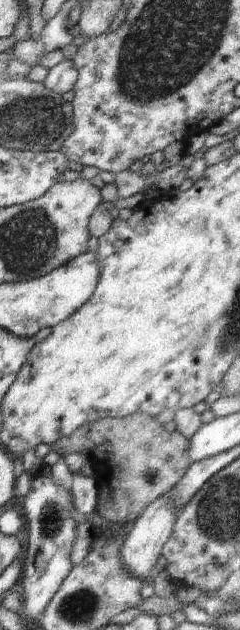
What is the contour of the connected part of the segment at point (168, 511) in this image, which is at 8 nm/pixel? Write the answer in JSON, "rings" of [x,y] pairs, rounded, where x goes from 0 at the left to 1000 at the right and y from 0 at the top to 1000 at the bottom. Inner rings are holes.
{"rings":[[[696,779],[683,786],[629,795],[621,803],[596,811],[596,816],[550,832],[517,865],[504,868],[513,895],[550,908],[550,913],[596,922],[621,906],[650,898],[679,865],[704,857],[750,813],[754,810],[717,795],[717,781]]]}

